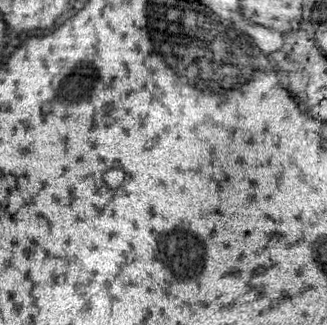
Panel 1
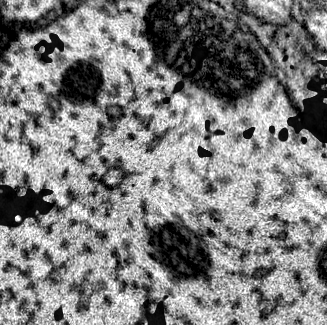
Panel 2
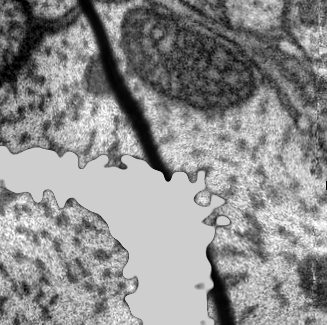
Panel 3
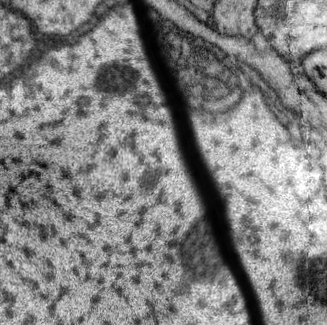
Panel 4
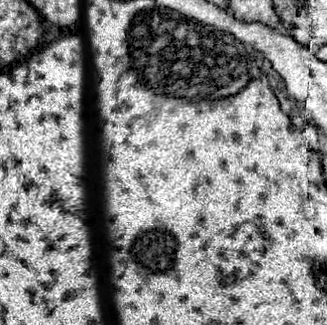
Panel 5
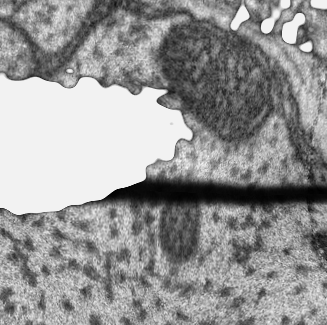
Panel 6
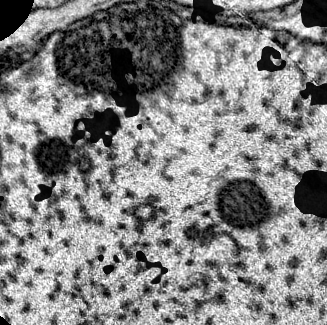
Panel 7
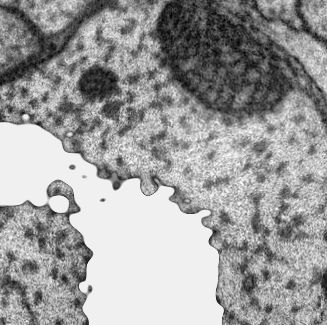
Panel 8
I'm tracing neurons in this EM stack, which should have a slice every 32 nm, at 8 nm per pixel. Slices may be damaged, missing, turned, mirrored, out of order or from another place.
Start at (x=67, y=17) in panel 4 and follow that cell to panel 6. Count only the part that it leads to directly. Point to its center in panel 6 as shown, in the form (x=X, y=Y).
(x=50, y=23)

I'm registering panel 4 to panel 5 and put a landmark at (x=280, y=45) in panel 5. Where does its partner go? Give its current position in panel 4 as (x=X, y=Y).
(x=263, y=57)

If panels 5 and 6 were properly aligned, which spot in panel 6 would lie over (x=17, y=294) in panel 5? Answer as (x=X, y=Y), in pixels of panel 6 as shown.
(x=0, y=260)

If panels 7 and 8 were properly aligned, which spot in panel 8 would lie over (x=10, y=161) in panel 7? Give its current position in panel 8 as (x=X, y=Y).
(x=63, y=59)

